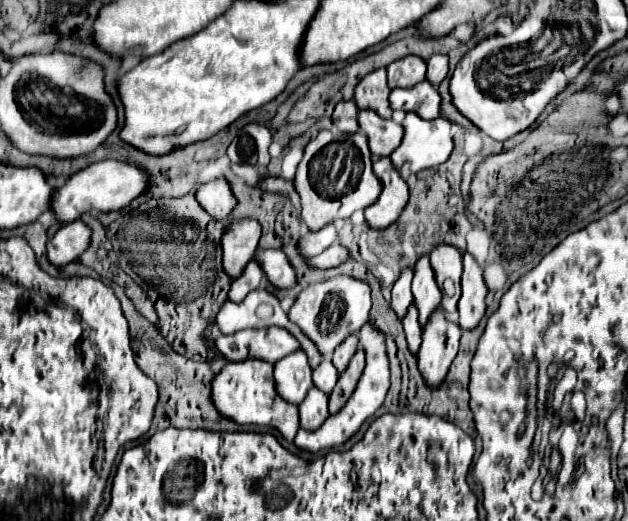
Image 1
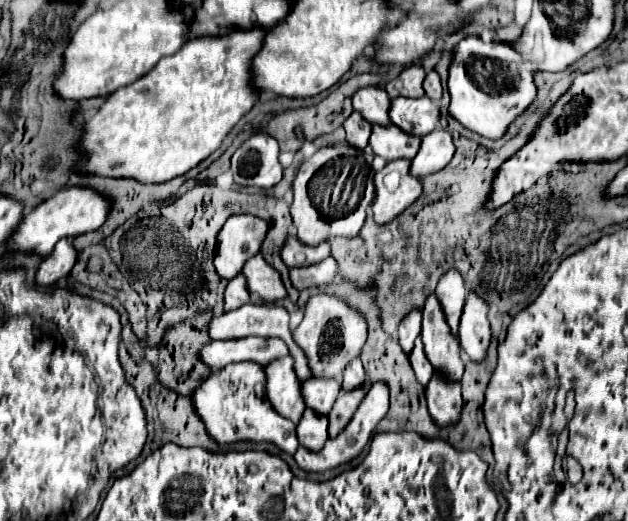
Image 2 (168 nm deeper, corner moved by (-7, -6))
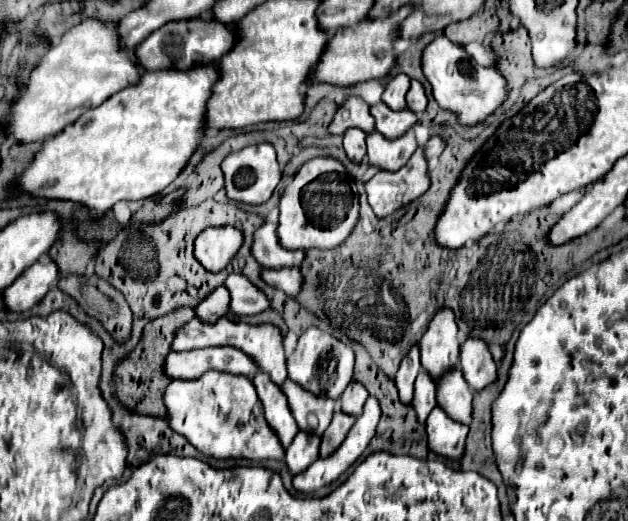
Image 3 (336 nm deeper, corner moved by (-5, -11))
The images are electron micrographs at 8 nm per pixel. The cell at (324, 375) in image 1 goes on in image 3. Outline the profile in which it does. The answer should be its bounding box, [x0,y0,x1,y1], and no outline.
[280,380,334,436]

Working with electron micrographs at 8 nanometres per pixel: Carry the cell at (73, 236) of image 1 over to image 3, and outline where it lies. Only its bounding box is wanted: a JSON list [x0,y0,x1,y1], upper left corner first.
[2,258,58,312]

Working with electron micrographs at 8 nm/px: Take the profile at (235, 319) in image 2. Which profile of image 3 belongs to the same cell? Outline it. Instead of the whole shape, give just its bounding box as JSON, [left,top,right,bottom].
[172,318,288,384]

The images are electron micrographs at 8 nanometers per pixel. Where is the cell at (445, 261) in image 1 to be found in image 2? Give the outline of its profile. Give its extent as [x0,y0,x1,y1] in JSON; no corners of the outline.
[436,269,466,335]

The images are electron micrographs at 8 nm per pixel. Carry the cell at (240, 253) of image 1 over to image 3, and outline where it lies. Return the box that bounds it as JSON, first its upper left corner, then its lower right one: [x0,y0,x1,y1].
[194,226,240,272]

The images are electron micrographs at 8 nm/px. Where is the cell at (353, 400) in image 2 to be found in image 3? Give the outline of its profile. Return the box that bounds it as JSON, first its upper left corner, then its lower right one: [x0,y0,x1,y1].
[320,412,356,458]

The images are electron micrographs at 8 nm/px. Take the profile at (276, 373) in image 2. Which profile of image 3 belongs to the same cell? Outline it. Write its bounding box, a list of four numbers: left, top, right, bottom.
[254,372,298,448]

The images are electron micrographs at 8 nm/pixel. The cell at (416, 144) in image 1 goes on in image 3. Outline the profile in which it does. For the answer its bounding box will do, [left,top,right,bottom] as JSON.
[424,134,446,158]

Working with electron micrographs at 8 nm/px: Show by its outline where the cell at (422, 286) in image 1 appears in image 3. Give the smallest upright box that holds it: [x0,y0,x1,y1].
[436,370,472,426]

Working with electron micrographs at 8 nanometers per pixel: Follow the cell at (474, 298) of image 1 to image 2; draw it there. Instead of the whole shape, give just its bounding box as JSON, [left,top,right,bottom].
[458,291,490,361]

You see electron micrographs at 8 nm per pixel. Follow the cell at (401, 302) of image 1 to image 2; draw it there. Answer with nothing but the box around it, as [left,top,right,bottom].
[398,311,420,353]

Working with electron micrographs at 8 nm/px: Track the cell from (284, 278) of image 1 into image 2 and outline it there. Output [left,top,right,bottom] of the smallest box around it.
[242,253,286,301]

